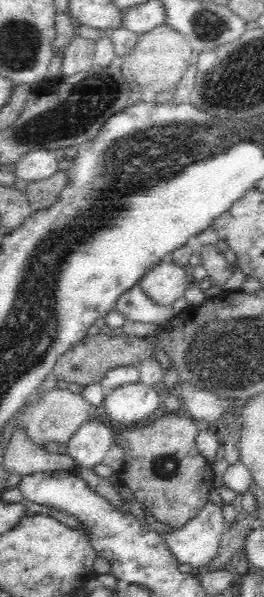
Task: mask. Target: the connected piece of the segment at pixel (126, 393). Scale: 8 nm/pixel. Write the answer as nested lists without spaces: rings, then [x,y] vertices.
[[[136,383],[122,384],[111,390],[103,400],[103,407],[114,422],[132,426],[145,422],[161,410],[163,396],[155,386],[148,387]]]

